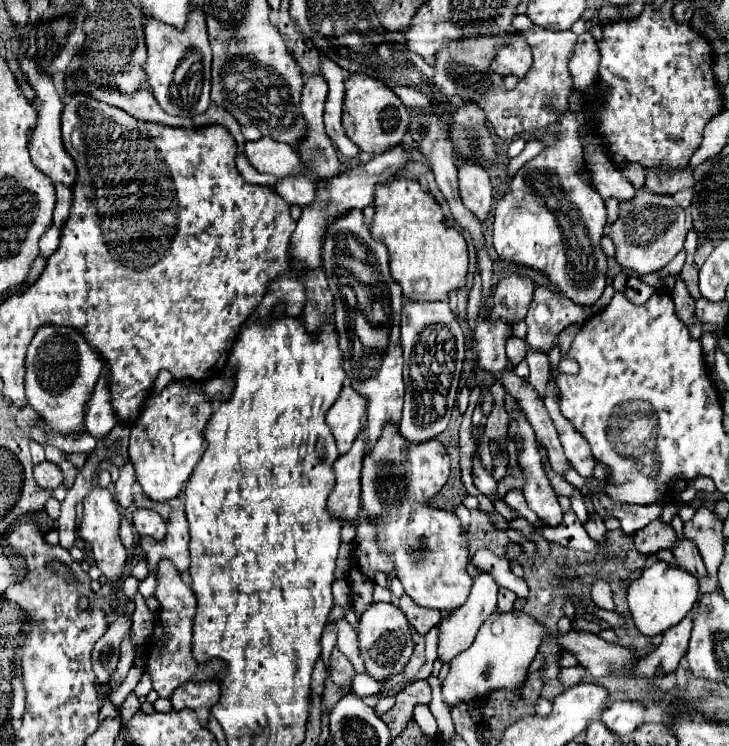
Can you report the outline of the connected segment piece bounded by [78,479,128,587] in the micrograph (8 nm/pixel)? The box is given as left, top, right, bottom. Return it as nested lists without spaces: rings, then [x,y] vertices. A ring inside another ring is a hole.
[[[96,479],[92,483],[92,491],[84,497],[84,517],[82,517],[82,523],[78,525],[78,537],[90,545],[96,567],[112,583],[112,587],[116,587],[118,579],[124,575],[124,565],[128,561],[128,553],[126,553],[126,549],[120,541],[120,535],[118,535],[118,525],[120,525],[118,505],[112,499],[108,489],[98,487],[98,479]]]

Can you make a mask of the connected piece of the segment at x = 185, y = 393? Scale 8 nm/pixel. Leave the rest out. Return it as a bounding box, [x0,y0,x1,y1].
[130,381,212,501]

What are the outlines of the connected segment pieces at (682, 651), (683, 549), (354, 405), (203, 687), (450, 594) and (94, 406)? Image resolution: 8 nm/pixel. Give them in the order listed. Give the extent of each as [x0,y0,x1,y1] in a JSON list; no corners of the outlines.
[[632,617,692,677],[672,539,706,577],[326,387,364,455],[170,681,220,725],[362,429,474,613],[86,369,116,441]]

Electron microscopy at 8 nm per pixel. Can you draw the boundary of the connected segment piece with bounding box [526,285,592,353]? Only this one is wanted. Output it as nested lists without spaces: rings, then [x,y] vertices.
[[[536,287],[534,301],[526,315],[526,343],[532,351],[550,353],[556,347],[558,335],[570,327],[582,327],[592,317],[590,309],[578,307],[576,303],[560,297],[550,287]]]

